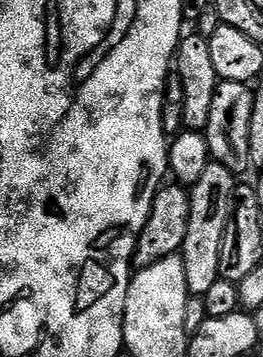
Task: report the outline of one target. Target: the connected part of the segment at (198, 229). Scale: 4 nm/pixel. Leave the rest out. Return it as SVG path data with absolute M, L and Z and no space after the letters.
M210 162L207 169L203 169L203 177L189 191L191 201L191 217L187 221L187 237L180 249L181 260L183 261L183 273L187 273L187 289L190 296L204 297L215 285L215 281L221 278L219 273L219 249L223 249L223 228L227 226L227 209L231 205L231 197L235 186L235 177L226 167L218 163Z

